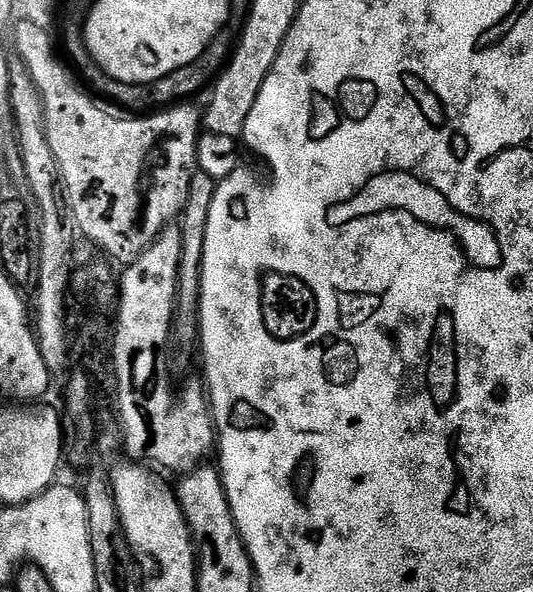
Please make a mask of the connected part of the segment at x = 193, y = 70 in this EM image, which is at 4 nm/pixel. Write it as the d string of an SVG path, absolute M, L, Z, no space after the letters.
M82 36L75 39L63 37L61 43L67 48L68 58L66 57L66 60L69 62L70 68L74 70L100 98L108 97L109 100L116 101L119 105L124 105L124 107L127 108L124 110L127 111L162 111L168 107L174 106L176 103L186 102L188 99L191 99L194 93L201 92L203 88L206 90L208 86L218 78L229 57L229 45L227 49L227 45L223 40L224 38L222 36L214 37L211 41L211 46L197 59L193 59L193 63L189 63L185 67L181 67L161 79L150 81L147 85L130 85L129 83L118 81L109 76L109 74L91 58L91 53L87 49Z

